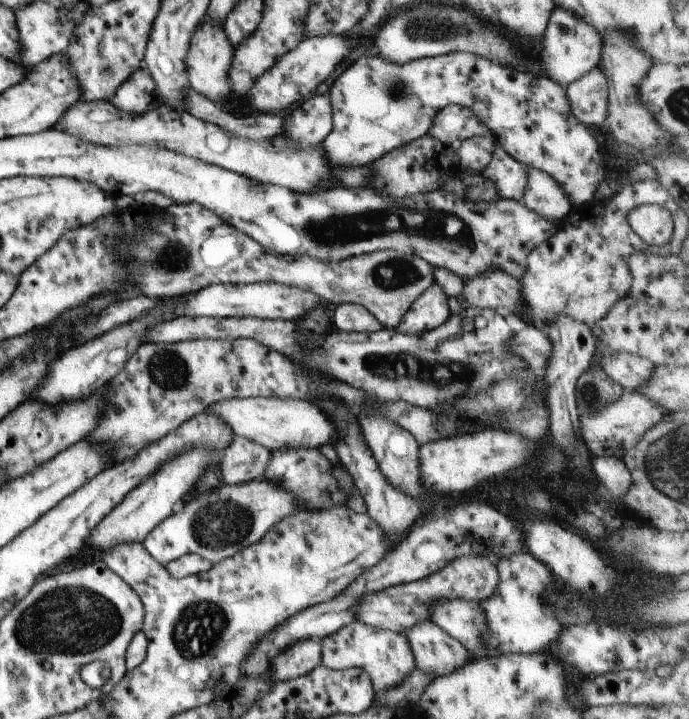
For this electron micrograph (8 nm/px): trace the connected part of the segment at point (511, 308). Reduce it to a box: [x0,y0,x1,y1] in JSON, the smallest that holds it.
[461,269,524,316]

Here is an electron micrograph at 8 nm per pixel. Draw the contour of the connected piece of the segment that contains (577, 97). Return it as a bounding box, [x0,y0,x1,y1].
[565,66,608,127]

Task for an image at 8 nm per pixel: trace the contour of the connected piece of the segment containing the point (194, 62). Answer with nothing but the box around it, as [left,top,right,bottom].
[184,18,233,106]

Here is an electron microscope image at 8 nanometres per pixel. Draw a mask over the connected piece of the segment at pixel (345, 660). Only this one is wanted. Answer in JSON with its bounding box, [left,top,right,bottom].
[320,621,416,696]

